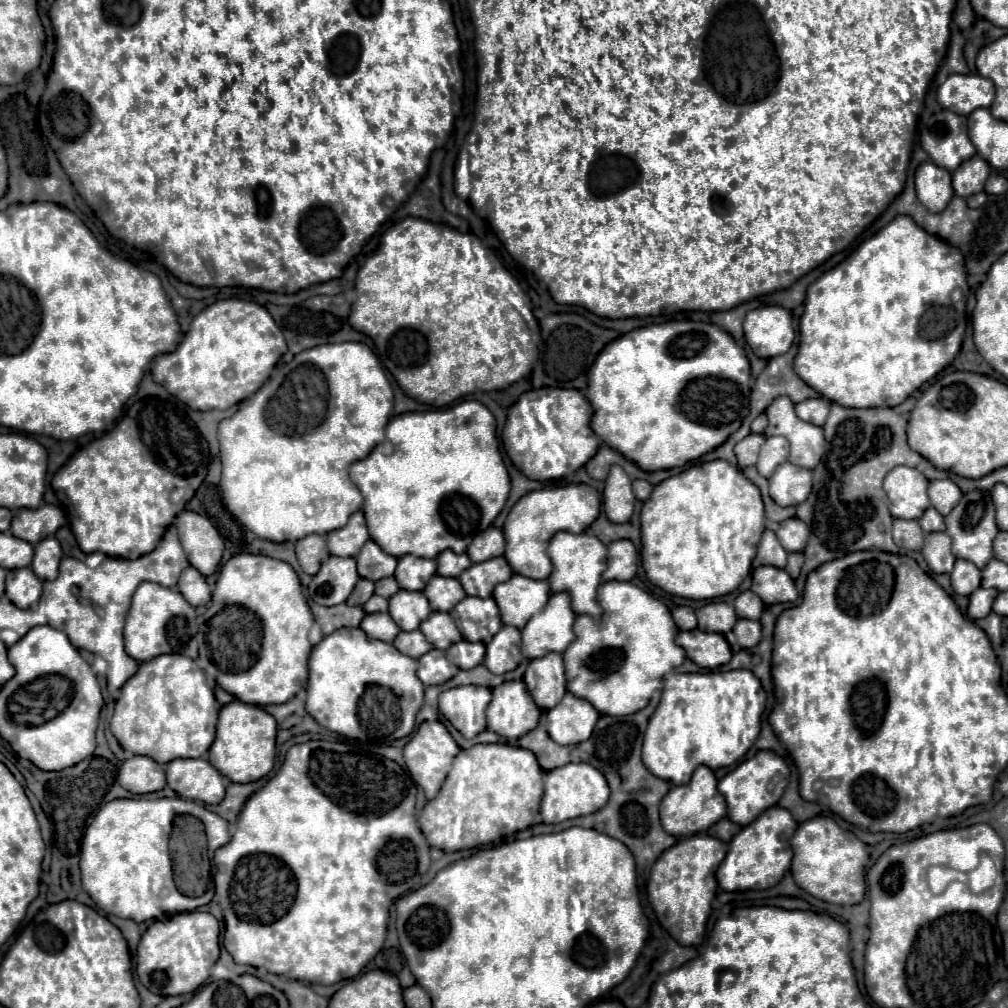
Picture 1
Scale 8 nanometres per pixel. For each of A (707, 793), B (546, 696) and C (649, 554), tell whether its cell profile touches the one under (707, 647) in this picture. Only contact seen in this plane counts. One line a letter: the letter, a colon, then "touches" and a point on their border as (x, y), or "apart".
A: apart
B: apart
C: apart

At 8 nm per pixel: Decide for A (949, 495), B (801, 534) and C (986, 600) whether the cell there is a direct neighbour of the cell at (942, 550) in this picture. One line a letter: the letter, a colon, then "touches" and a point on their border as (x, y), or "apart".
A: apart
B: apart
C: apart

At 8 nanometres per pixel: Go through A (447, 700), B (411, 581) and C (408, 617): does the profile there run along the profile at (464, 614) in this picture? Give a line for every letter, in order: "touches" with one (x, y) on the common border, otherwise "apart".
A: apart
B: apart
C: apart

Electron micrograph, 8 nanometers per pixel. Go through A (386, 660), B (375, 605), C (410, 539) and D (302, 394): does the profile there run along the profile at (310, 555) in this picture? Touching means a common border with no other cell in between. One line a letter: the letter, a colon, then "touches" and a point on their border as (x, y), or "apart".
A: apart
B: apart
C: apart
D: touches (310, 534)

